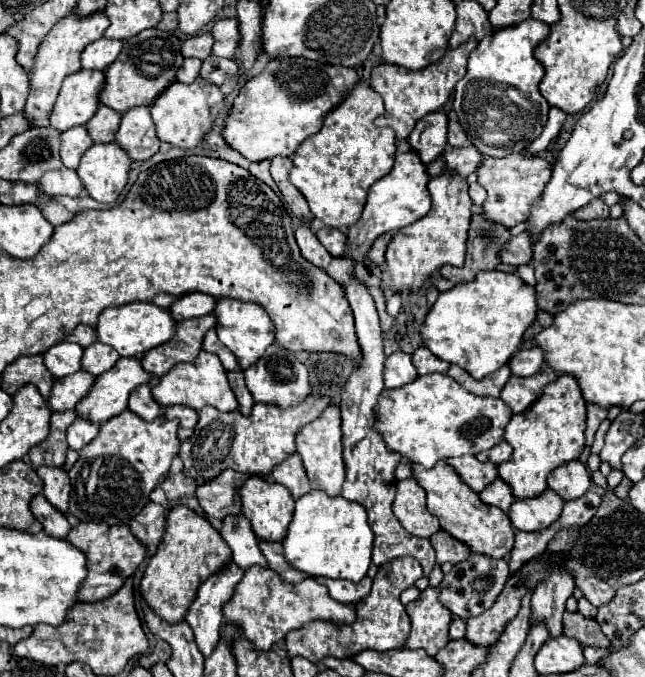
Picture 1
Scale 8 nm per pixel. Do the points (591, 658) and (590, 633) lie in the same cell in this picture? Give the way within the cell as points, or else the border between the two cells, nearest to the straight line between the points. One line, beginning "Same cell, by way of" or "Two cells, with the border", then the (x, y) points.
Two cells, with the border (582, 645), (598, 647), (599, 649), (611, 649)

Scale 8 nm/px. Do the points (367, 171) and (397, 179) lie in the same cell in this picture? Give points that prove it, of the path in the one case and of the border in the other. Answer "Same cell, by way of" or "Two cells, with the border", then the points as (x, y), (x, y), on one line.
Two cells, with the border (348, 228), (360, 219), (370, 188), (382, 176), (390, 173), (396, 155)

